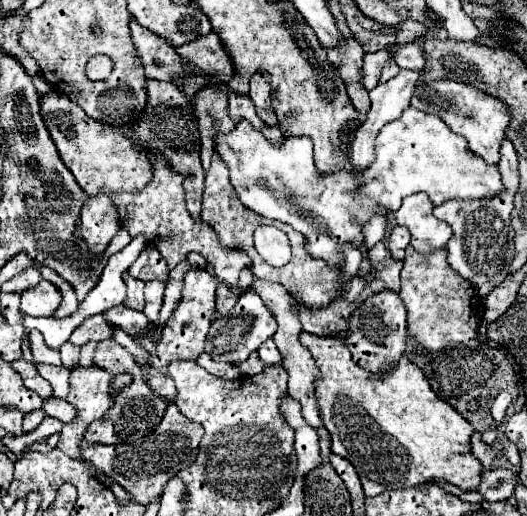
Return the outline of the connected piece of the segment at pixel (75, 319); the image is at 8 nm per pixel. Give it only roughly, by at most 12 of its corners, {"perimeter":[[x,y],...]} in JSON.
{"perimeter":[[137,234],[111,256],[97,286],[69,318],[77,328],[87,316],[101,314],[125,300],[123,272],[147,246]]}

